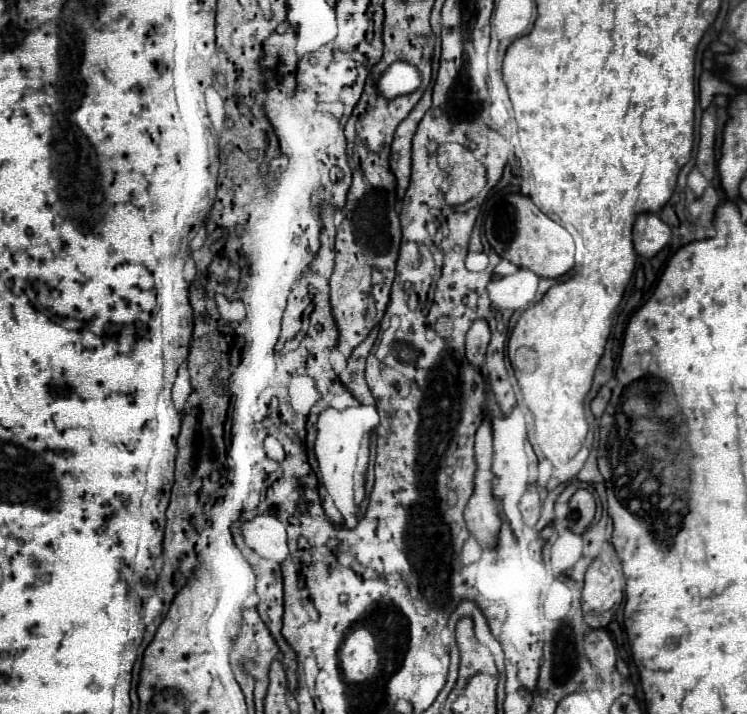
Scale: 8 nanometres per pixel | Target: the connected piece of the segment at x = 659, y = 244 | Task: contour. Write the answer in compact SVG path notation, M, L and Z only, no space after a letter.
M643 213L633 225L632 239L639 255L653 257L670 242L671 229L655 213Z

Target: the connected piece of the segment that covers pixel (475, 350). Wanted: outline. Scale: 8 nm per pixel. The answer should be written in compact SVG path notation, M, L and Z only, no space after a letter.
M477 319L471 329L467 331L467 341L465 341L465 357L473 367L481 367L485 363L485 351L489 343L491 331L487 321Z

